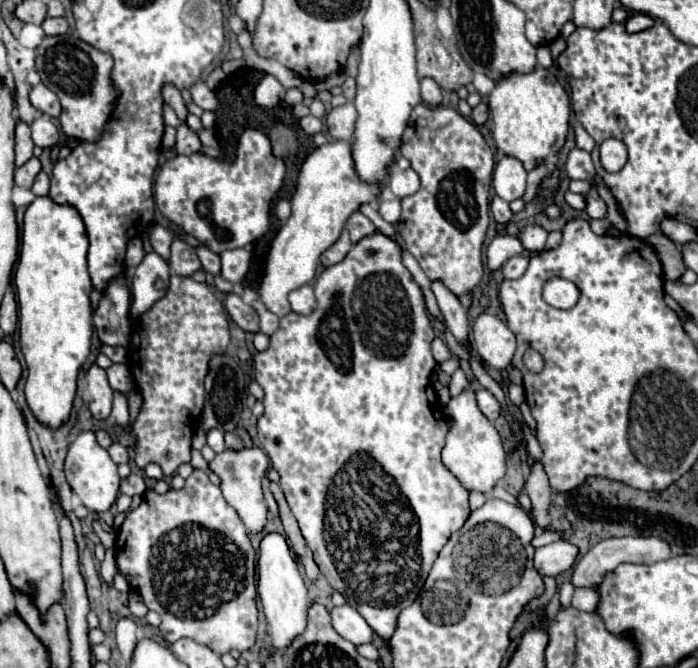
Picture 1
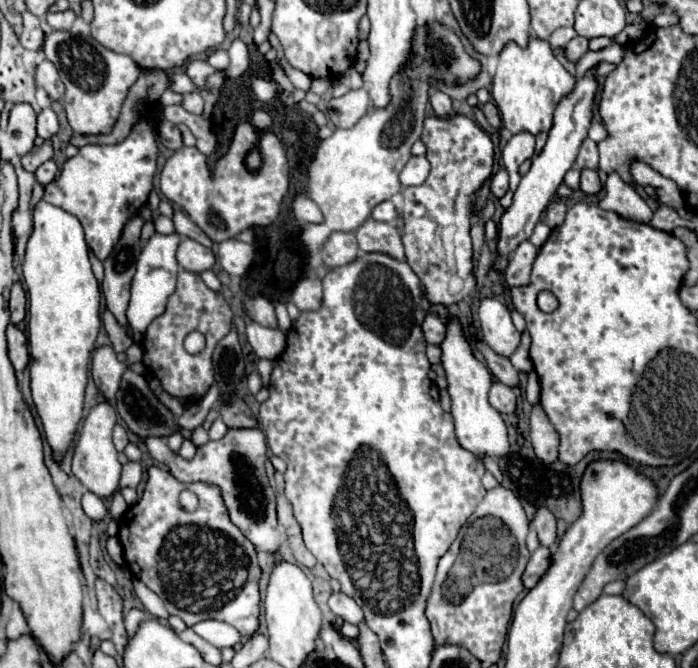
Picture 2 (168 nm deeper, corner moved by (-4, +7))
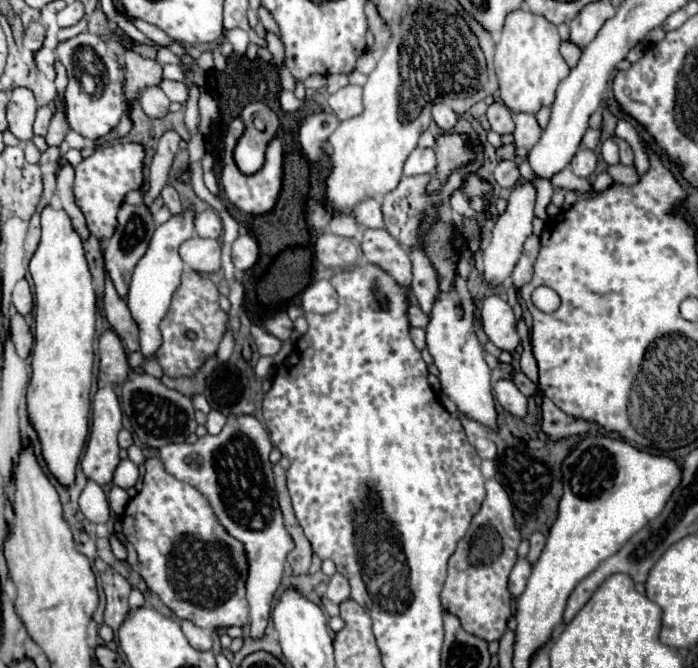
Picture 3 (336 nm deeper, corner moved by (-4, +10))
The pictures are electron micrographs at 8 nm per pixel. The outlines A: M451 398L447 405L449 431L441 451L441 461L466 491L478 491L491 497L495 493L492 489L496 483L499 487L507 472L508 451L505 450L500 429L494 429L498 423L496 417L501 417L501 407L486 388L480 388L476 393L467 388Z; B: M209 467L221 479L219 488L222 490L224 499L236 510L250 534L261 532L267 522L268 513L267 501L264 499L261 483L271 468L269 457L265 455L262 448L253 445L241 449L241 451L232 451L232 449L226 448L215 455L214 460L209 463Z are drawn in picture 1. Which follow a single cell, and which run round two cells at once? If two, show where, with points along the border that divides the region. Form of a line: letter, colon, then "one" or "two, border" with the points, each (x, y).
A: two, border (475, 393), (477, 407), (487, 418), (495, 423)
B: one

